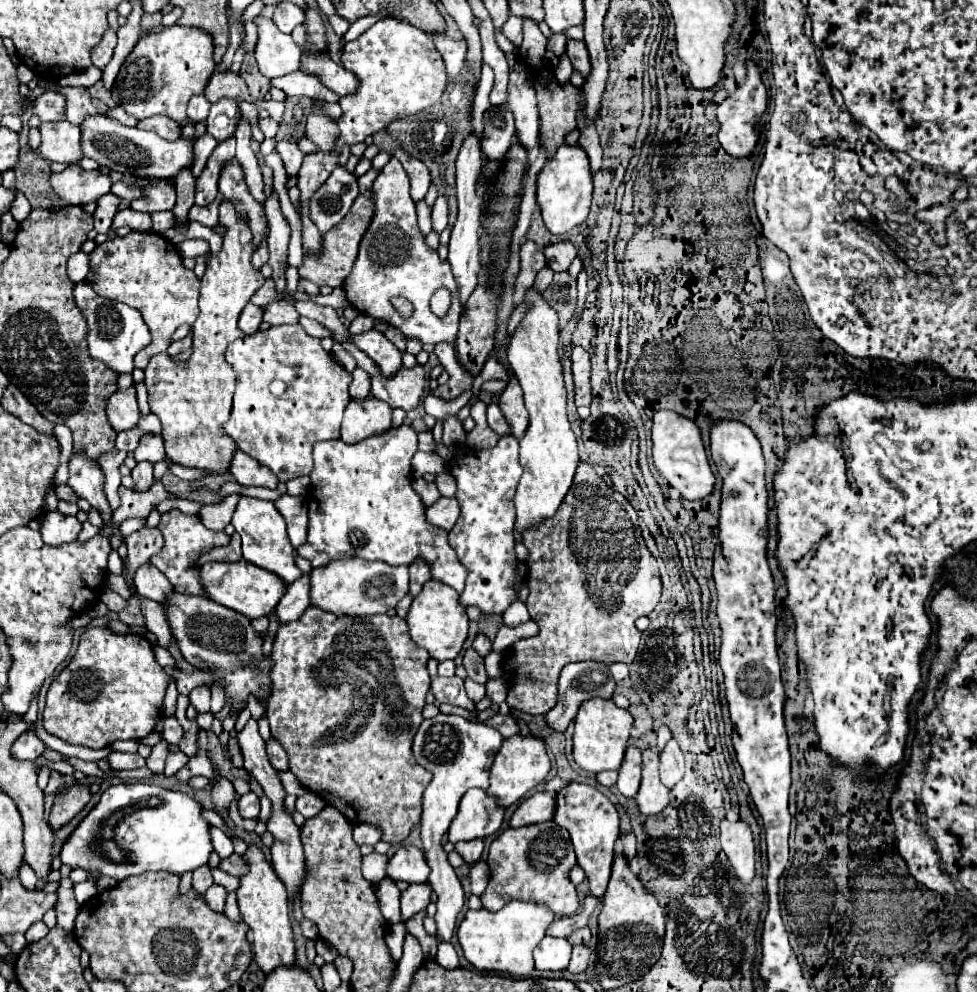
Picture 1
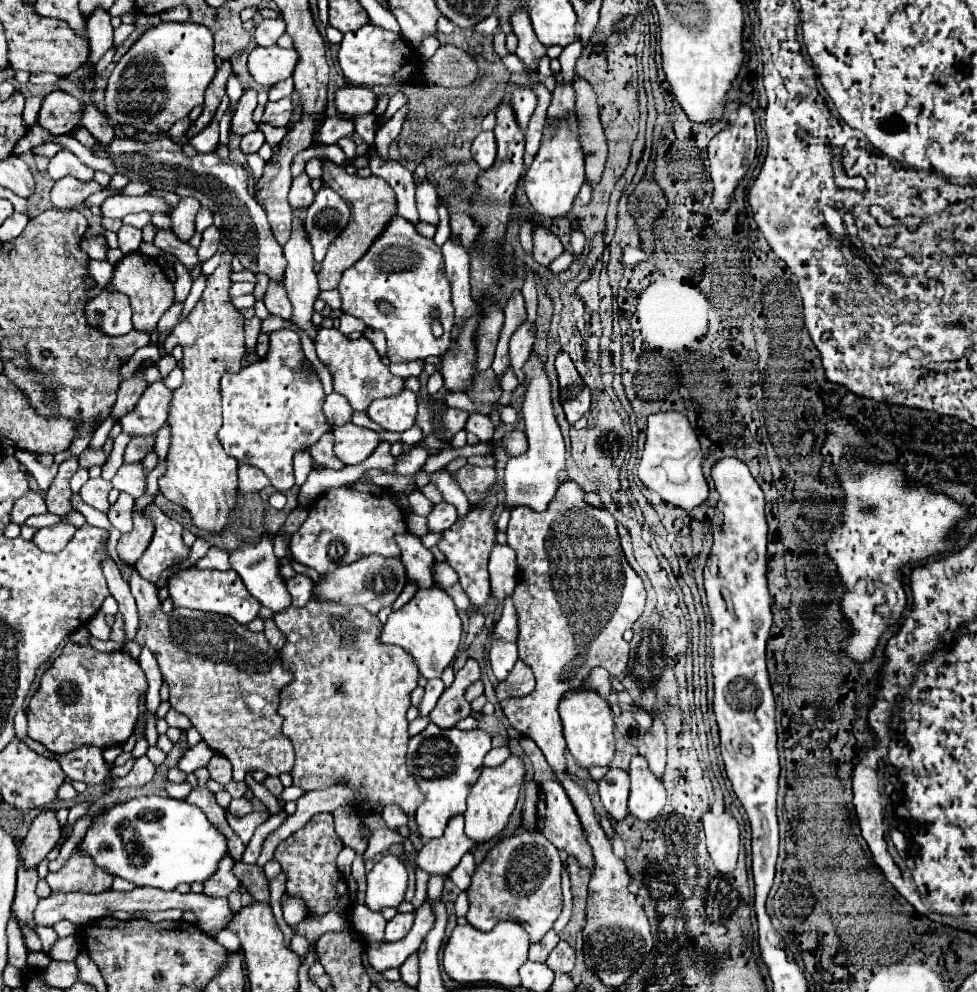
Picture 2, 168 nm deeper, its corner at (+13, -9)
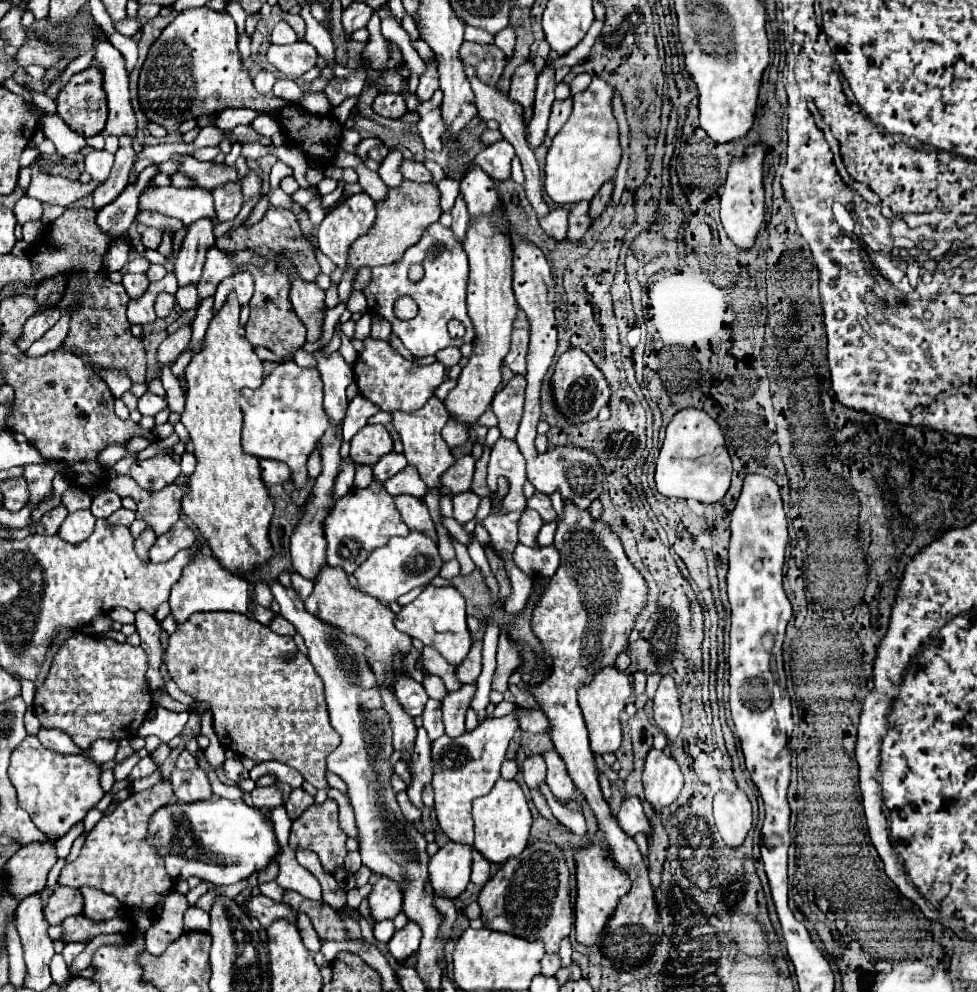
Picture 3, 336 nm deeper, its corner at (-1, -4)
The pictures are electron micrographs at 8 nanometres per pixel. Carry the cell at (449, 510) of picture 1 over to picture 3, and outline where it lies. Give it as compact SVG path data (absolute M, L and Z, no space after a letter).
M471 490L457 494L457 496L453 496L453 518L459 524L465 524L475 518L477 506L479 506L479 496L473 494Z

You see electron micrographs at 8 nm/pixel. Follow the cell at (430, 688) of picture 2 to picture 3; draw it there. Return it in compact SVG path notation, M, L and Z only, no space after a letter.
M429 698L423 710L423 726L431 740L439 738L443 734L443 722L441 722L441 700Z

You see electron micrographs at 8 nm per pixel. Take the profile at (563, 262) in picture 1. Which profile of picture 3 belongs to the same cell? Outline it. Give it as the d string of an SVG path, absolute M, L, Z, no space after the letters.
M563 208L551 210L545 218L539 220L539 224L545 230L545 234L551 240L555 240L557 244L567 240L567 210L563 210Z

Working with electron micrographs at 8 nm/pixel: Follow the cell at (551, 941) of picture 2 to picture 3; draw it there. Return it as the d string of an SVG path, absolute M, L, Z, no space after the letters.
M557 952L543 956L543 960L541 960L541 972L543 972L543 974L553 976L559 968L561 968L561 958L559 958Z

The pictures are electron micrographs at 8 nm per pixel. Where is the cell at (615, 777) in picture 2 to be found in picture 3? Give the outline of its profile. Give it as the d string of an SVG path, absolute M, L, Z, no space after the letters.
M629 796L623 800L619 814L617 814L617 822L625 830L625 834L629 834L629 836L633 836L637 832L643 832L647 836L651 834L651 826L649 826L645 812L643 812L643 804L641 804L639 796Z

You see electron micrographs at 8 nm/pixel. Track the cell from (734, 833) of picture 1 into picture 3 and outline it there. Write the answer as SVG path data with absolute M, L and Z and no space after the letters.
M735 790L731 794L719 792L713 798L713 816L723 842L729 848L739 848L753 826L747 794L743 790Z

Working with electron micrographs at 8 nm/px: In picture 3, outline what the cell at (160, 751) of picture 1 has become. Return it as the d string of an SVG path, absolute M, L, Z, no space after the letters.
M145 756L145 758L141 758L141 760L139 760L139 764L131 770L129 778L131 778L131 780L135 780L135 778L141 778L141 776L151 776L155 770L157 770L157 764L155 764L149 756Z

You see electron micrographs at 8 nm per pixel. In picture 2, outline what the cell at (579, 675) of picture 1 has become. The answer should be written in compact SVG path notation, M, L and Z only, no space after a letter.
M601 667L593 669L593 671L589 673L589 677L585 679L585 683L581 685L581 689L585 689L585 687L597 689L603 699L609 699L609 695L611 695L611 681L609 681L607 669L601 669Z

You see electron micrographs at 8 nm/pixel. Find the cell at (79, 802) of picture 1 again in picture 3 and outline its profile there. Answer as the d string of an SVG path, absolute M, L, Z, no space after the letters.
M55 840L31 842L21 846L7 862L7 872L11 874L11 890L15 890L15 898L41 892L47 882L47 872L57 862Z

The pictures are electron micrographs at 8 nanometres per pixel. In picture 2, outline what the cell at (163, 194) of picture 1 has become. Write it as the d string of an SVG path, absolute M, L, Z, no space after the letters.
M135 213L135 215L123 217L123 223L131 225L131 227L145 227L149 221L151 221L151 217L147 213Z

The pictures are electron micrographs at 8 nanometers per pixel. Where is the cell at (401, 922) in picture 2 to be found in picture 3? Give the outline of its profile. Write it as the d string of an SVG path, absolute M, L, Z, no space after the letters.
M409 920L405 928L397 930L393 934L393 938L389 940L389 950L395 956L395 960L401 962L409 954L413 954L419 948L419 944L421 944L421 936L423 936L423 932L417 926L417 922L413 922L413 920Z

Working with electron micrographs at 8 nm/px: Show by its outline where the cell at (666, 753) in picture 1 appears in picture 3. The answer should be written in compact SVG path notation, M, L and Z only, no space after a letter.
M671 676L661 678L661 684L653 698L653 714L655 714L655 722L659 724L661 732L667 738L667 750L669 750L681 732L679 694Z

